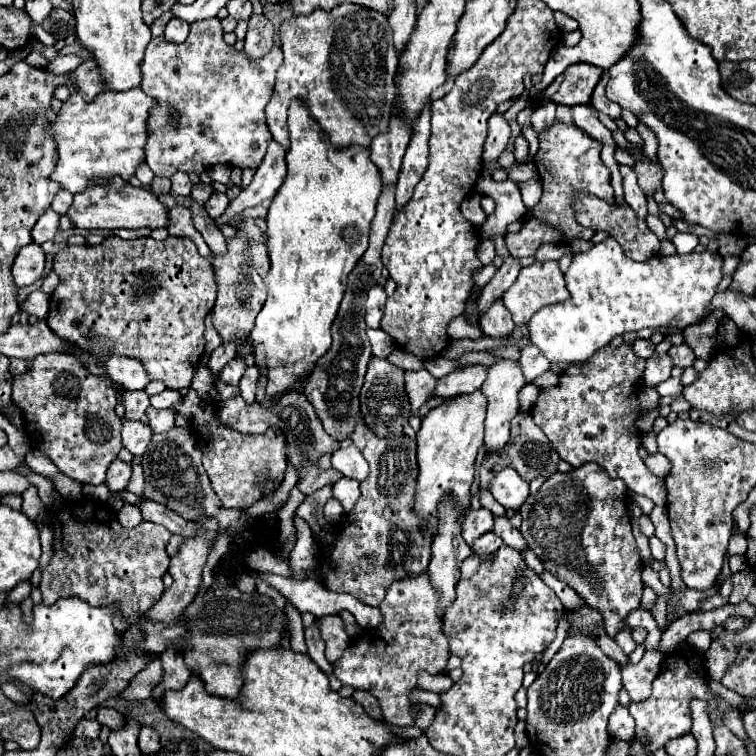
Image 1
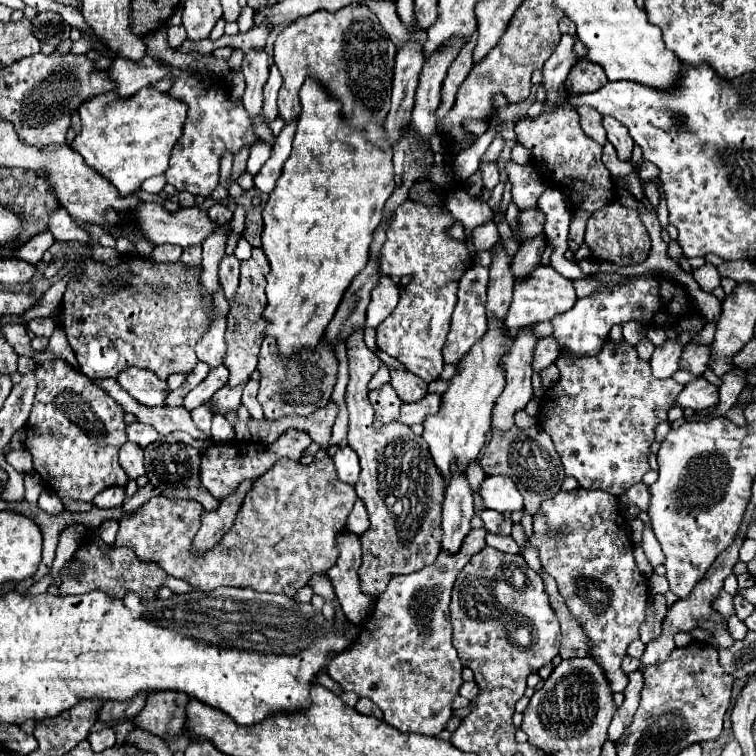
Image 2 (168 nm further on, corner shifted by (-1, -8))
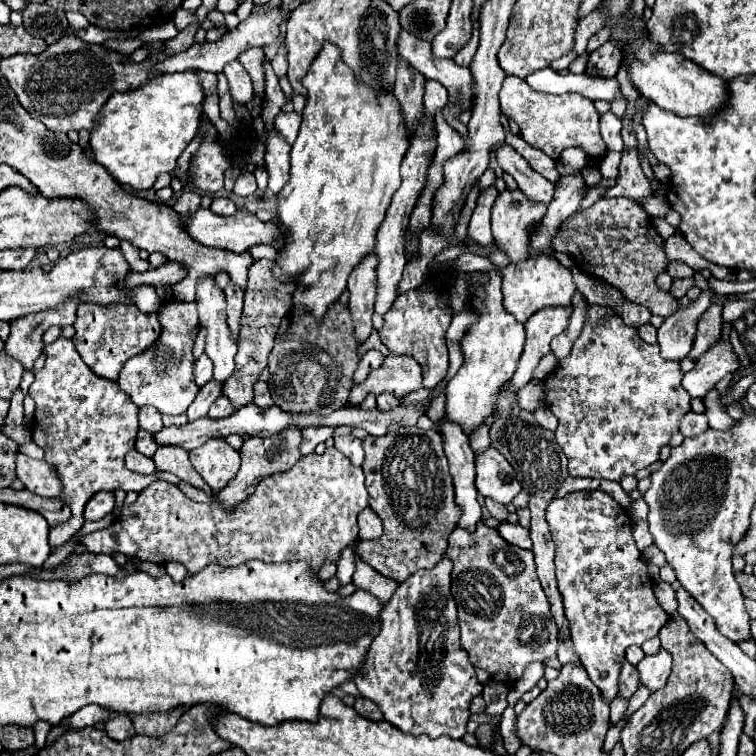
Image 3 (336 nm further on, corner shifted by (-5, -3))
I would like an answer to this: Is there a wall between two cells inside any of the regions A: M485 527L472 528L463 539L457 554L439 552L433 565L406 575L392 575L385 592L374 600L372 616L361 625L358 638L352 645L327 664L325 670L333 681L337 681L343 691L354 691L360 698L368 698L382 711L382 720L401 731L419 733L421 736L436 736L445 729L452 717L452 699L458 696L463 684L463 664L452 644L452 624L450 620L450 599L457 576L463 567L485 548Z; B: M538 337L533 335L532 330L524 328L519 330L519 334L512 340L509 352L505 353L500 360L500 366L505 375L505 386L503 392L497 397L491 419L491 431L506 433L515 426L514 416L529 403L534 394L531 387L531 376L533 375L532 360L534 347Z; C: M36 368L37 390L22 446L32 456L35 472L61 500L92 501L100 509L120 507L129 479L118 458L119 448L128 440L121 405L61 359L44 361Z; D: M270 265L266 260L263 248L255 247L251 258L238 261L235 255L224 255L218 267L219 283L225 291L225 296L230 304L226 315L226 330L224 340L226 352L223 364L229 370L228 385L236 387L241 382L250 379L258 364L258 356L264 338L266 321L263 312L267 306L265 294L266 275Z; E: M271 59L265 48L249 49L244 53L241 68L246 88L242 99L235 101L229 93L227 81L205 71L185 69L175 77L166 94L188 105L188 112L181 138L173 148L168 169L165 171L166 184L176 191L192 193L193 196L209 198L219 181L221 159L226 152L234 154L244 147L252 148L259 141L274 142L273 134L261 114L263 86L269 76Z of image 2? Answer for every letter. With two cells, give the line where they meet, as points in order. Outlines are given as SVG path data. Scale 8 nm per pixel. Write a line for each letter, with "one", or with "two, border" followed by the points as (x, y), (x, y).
A: one
B: one
C: two, border (124, 488), (121, 485), (112, 484), (103, 488), (92, 500)
D: two, border (240, 262), (239, 281), (231, 304)
E: two, border (242, 99), (242, 105), (255, 126), (255, 133), (261, 139)

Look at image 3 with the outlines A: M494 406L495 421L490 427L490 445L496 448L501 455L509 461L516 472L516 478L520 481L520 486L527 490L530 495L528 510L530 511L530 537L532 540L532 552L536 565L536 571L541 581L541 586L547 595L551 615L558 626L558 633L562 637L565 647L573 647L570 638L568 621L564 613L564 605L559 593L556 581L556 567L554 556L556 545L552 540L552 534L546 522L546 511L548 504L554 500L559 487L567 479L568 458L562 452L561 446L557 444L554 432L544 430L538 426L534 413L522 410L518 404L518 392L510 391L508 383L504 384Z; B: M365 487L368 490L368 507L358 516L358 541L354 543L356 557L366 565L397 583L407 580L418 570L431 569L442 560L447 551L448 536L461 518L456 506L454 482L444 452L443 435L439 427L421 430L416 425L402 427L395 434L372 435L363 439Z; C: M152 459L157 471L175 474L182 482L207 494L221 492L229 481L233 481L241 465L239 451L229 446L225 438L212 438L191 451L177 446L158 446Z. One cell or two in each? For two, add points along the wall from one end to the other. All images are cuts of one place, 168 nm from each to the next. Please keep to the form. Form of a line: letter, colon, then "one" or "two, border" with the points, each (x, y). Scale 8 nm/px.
A: one
B: two, border (368, 506), (381, 520), (383, 531), (377, 539), (360, 539), (358, 541)
C: two, border (189, 451), (188, 458), (192, 467), (206, 482), (212, 492)

